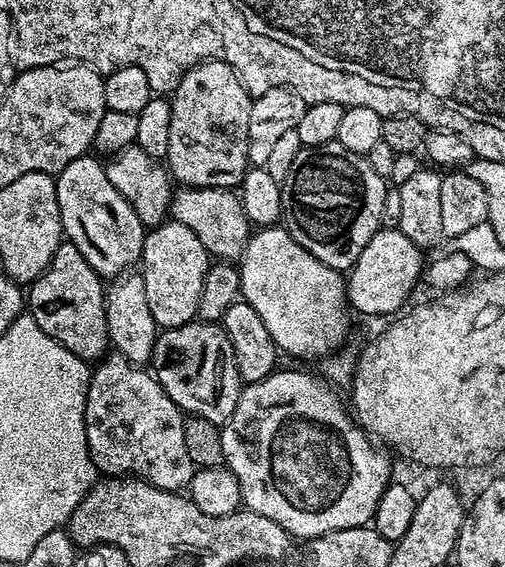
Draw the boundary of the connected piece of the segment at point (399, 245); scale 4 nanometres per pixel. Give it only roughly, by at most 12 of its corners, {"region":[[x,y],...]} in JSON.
{"region":[[381,229],[346,276],[363,315],[402,312],[425,266],[421,248]]}

